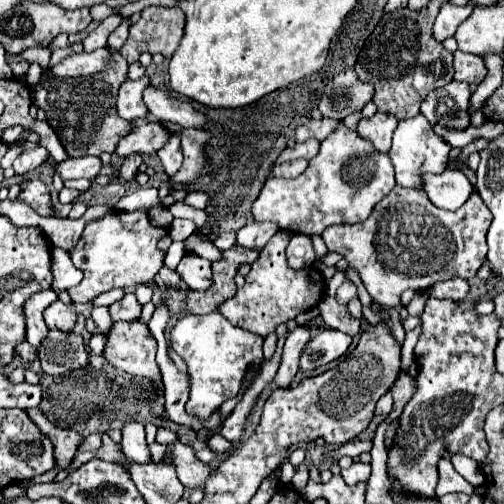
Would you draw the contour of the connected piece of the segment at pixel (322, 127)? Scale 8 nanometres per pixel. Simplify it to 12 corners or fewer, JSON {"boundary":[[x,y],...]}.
{"boundary":[[310,120],[296,130],[296,140],[322,142],[340,120]]}

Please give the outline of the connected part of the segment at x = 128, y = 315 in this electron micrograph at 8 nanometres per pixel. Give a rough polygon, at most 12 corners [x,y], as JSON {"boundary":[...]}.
{"boundary":[[132,292],[110,306],[112,320],[136,320],[142,306]]}

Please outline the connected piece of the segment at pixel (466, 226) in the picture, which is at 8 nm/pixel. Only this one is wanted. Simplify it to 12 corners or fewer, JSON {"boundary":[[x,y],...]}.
{"boundary":[[394,186],[364,222],[322,232],[376,306],[474,278],[490,210]]}

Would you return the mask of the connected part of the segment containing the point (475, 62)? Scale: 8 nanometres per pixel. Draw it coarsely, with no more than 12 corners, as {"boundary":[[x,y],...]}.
{"boundary":[[454,52],[454,80],[476,86],[486,76],[484,60]]}

